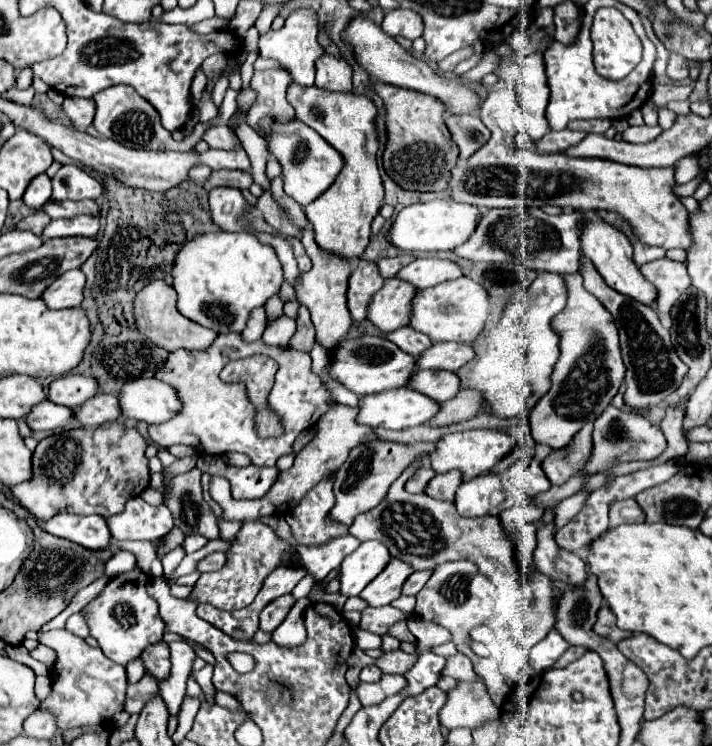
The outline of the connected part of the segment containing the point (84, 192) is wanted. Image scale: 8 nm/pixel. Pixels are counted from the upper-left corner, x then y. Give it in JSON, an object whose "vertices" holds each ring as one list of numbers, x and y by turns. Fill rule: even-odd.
{"vertices":[[76,164,62,166,56,176,52,178,52,196,50,202,62,200,96,200,104,192,102,184,94,180,88,172,84,172]]}

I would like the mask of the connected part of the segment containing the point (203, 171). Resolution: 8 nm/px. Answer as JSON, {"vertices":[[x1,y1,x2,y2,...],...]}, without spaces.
{"vertices":[[198,166,198,168,192,168,190,170,190,180,194,182,194,184,204,184,208,178,210,178,210,168,206,168,206,166]]}

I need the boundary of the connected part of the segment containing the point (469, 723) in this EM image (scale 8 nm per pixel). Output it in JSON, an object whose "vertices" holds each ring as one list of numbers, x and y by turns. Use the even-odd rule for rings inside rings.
{"vertices":[[476,680,472,686,470,682,460,682,452,692,448,692,448,702,446,706,440,710,440,724,454,730,454,728,480,728,484,722,488,720,498,720,500,718,500,710,498,706,492,702,492,698,486,692,486,686,482,680]]}

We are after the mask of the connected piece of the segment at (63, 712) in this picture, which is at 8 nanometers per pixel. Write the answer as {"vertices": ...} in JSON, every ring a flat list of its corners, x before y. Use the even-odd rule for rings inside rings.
{"vertices":[[66,629,38,632,38,642,56,650,58,658,54,664,54,688,52,694,40,704,40,708,50,708,58,720,58,728,80,728,98,726,106,720,106,712,122,712,126,696,126,676,124,666,114,664,102,654,100,648,88,646,82,638,70,634]]}

